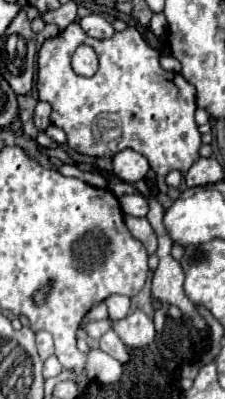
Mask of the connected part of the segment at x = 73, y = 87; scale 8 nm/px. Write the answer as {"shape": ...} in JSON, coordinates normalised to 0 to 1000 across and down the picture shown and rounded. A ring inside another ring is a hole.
{"shape":[[[316,58],[244,93],[200,98],[164,133],[164,163],[173,248],[227,263],[227,308],[298,333],[298,363],[324,378],[404,393],[493,388],[493,358],[413,343],[413,313],[449,283],[520,283],[547,323],[511,353],[520,378],[591,373],[653,388],[698,439],[742,439],[769,424],[831,434],[893,393],[893,333],[858,298],[876,273],[867,218],[813,188],[804,223],[751,203],[751,183],[707,158],[707,133],[644,108],[609,68],[573,63],[484,98],[413,98],[342,58]],[[360,108],[413,118],[440,143],[440,173],[413,193],[360,193],[316,168],[316,138]]]}

